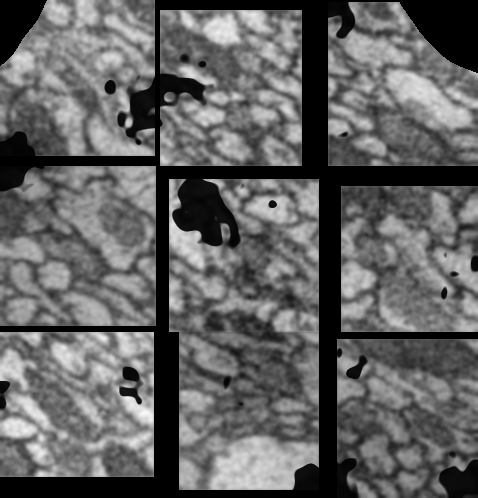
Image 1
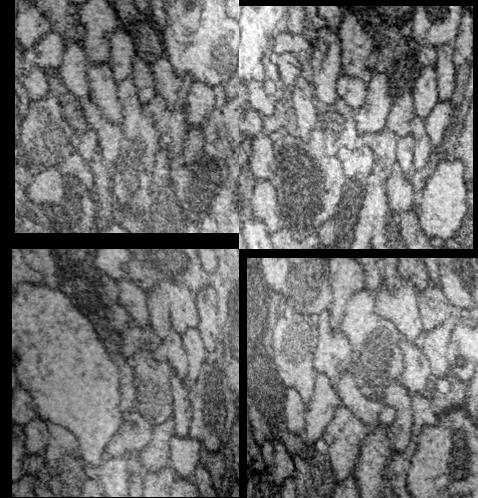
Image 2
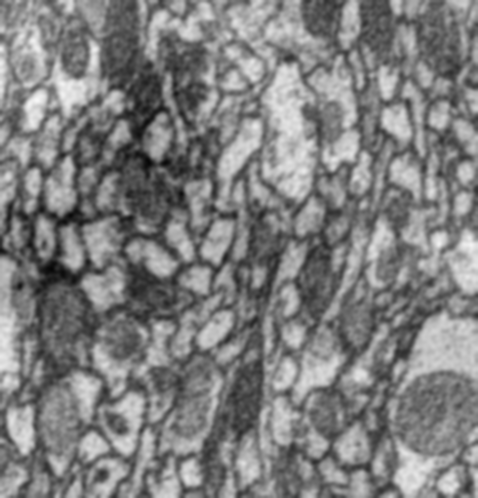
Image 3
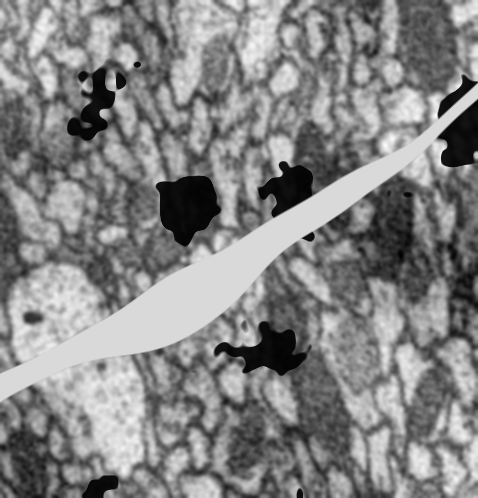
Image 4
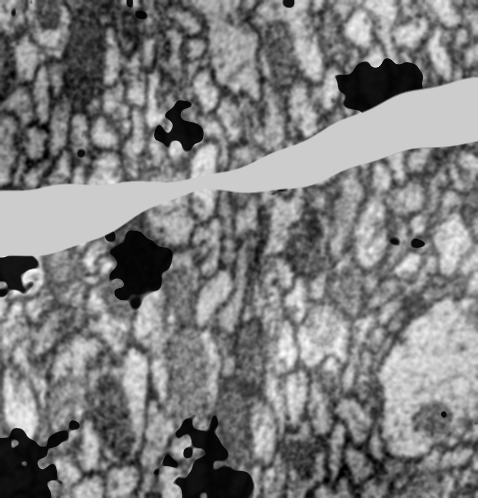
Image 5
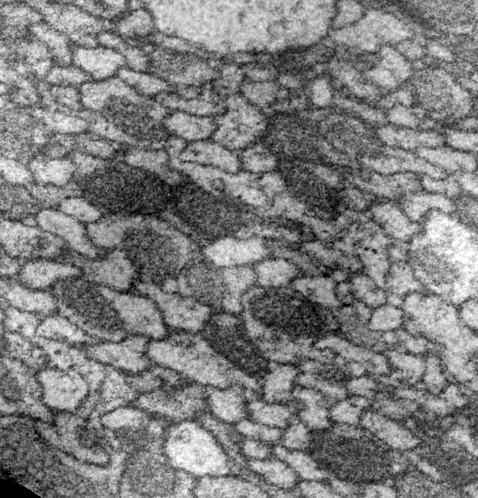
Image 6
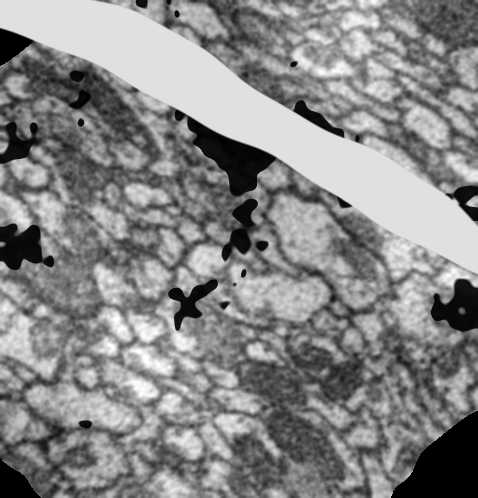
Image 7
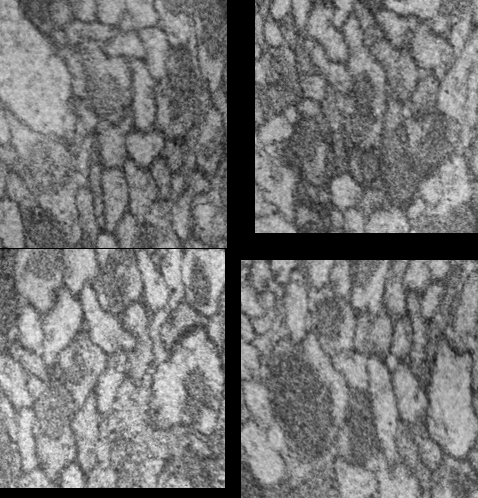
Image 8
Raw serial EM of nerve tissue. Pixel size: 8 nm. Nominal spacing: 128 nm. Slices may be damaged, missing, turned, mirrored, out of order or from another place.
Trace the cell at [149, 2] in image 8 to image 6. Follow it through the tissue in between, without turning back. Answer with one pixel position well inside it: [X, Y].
[241, 124]

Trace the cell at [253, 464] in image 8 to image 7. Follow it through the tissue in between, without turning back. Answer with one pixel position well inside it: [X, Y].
[141, 195]

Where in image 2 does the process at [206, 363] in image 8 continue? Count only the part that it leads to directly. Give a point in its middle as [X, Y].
[450, 466]

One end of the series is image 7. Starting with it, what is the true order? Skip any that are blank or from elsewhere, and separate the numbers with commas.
7, 3, 1, 5, 4, 6, 2, 8

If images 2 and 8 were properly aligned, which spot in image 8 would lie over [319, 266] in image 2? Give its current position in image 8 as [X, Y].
[324, 492]

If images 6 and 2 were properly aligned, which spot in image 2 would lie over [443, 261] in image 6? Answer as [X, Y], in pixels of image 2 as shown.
[213, 67]

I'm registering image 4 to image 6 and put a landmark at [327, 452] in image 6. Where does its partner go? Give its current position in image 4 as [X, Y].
[436, 51]

